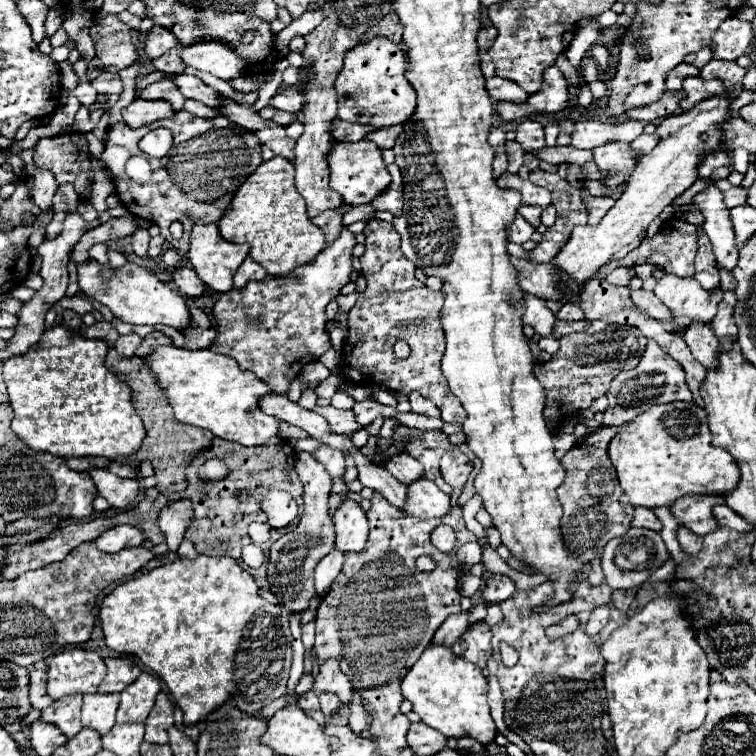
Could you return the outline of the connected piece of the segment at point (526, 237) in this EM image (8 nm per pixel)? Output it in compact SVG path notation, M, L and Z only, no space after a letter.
M518 213L516 221L512 221L512 225L508 227L508 241L526 243L526 241L530 241L532 235L534 235L534 227L530 223L526 223L524 217Z

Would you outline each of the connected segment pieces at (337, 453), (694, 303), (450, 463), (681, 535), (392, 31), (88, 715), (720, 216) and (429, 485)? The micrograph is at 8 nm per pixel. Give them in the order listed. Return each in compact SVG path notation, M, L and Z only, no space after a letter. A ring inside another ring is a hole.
M322 445L312 455L314 455L316 461L320 461L326 467L326 471L332 477L338 477L338 475L344 473L344 453L340 449L332 449L328 445Z
M664 275L654 293L672 311L670 331L676 335L682 335L692 323L710 323L722 299L722 289L706 291L696 279L676 275Z
M448 451L442 461L440 461L440 469L442 469L442 477L444 481L448 481L454 487L452 493L452 505L458 505L456 499L460 495L460 491L464 489L468 475L472 471L472 461L468 459L468 455L464 455L462 451Z
M680 527L678 529L678 541L680 541L680 547L682 551L690 553L690 555L696 555L700 549L702 549L702 537L700 535L694 535L690 529L686 527Z
M392 11L378 25L374 25L368 33L364 33L364 37L360 37L360 41L368 41L368 37L388 37L388 39L392 39L396 45L400 45L404 49L402 25L400 25L400 19L396 17L396 13L392 13Z
M112 693L112 695L84 695L84 703L82 703L82 727L94 729L100 735L108 733L114 727L114 715L118 709L118 701L120 695Z
M710 183L704 191L700 191L692 205L702 211L704 215L704 233L712 241L712 249L716 255L716 261L722 269L732 271L738 265L738 245L734 241L734 227L730 221L730 211L722 201L722 191Z
M422 479L412 485L408 485L408 501L406 501L406 513L418 519L432 519L432 517L444 517L450 513L450 495L442 493L436 483Z

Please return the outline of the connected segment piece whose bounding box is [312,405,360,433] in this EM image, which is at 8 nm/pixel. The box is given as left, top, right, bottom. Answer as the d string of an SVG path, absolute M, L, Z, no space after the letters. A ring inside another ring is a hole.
M316 405L312 411L314 411L314 413L320 413L320 415L328 421L332 433L354 433L354 431L360 429L360 425L356 423L352 411L334 409L332 405L330 405L330 407L318 407L318 405Z

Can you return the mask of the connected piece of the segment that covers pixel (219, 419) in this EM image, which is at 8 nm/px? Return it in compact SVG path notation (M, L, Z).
M176 345L156 347L144 363L156 377L158 387L166 393L178 423L196 425L212 431L220 439L236 441L242 445L262 445L278 433L280 421L260 411L258 399L268 395L270 389L252 371L242 371L232 357L224 357L210 349L190 351Z

